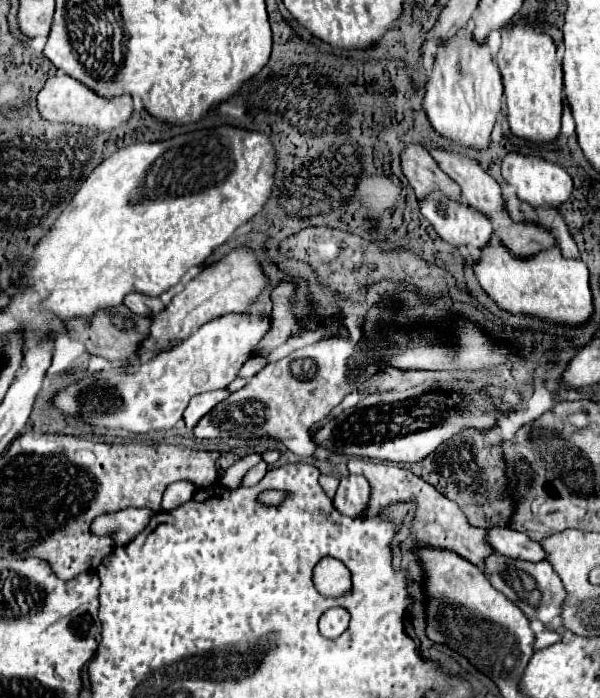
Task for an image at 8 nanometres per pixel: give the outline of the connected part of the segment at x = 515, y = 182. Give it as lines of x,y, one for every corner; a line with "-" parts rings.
508,153
502,161
502,177
516,189
516,195
532,207
556,207
560,209
572,195
574,183
572,177
554,163
548,163
540,157
524,157
516,153

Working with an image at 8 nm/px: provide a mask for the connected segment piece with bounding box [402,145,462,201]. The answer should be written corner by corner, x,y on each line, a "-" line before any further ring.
408,145
404,149
402,171
414,187
418,201
422,201
422,197
428,197
432,191
446,193
446,197
450,197
452,201
462,201
462,193
456,181
446,177
446,173
442,173
434,157
430,157
430,153
420,145

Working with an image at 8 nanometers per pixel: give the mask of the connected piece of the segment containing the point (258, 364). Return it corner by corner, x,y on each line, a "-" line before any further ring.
254,359
254,363
248,363
248,361
246,361
246,363
242,365
238,377
246,377
246,379
250,379
252,375
256,375
256,373
264,367
264,363
266,363
266,359
264,359
264,361
260,361
260,359
256,361
256,359

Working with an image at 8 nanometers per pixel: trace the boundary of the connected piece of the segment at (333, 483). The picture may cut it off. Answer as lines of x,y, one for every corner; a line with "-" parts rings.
321,475
319,477
318,483
322,485
322,489
324,489
324,493
330,497
330,499
334,499
334,496
336,494
337,488
339,486
340,480
327,475

